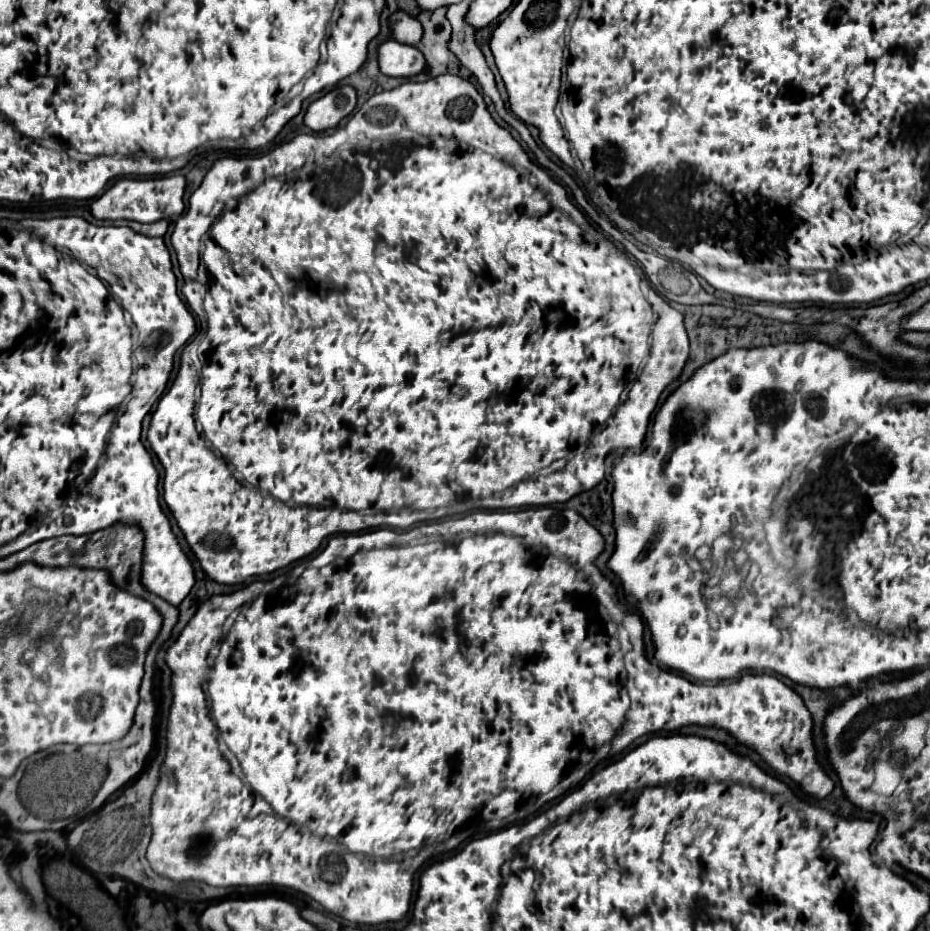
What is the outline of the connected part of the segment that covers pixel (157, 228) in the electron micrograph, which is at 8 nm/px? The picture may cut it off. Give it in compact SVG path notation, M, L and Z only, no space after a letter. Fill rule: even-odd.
M159 220L159 222L153 222L153 224L129 222L127 226L133 228L135 232L139 232L139 234L145 234L145 236L165 236L165 232L167 232L167 228L169 228L169 222L167 222L167 220Z

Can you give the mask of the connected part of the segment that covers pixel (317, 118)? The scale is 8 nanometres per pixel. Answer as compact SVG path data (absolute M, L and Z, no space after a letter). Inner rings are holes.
M337 86L309 106L305 114L305 124L315 132L335 128L343 118L347 118L355 110L355 106L357 106L355 88Z

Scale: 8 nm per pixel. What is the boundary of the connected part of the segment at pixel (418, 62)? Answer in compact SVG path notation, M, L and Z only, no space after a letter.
M387 40L379 46L379 68L385 76L411 78L423 72L425 58L415 46Z

